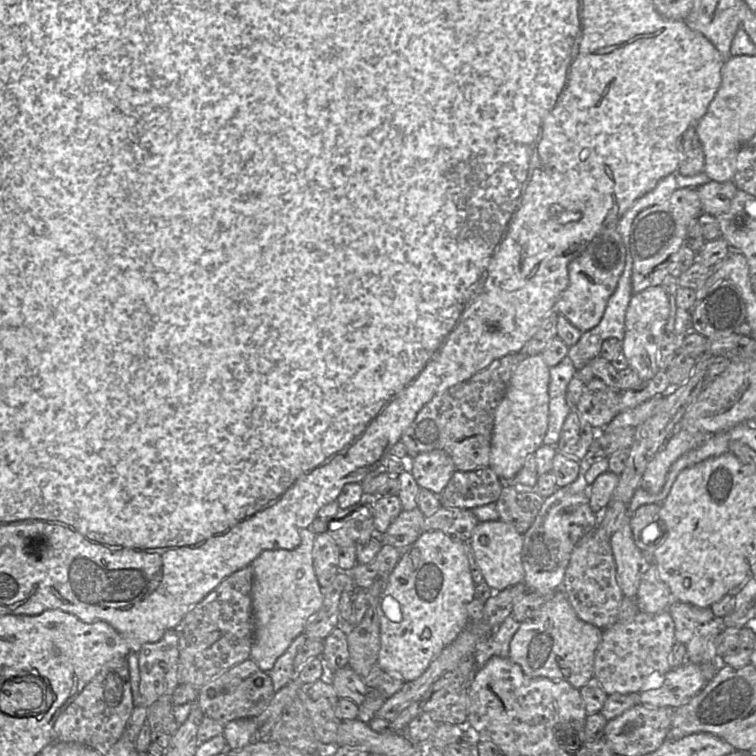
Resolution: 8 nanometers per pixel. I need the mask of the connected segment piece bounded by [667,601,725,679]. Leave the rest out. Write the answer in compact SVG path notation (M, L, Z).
M672 601L668 607L675 623L675 640L685 645L687 661L700 665L711 679L718 671L716 639L725 629L724 618L714 615L710 607L701 608Z

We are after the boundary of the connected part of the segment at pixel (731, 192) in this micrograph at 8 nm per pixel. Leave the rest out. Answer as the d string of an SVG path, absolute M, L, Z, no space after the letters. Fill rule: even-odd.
M733 181L708 183L697 188L702 212L711 216L718 216L730 208L738 188Z

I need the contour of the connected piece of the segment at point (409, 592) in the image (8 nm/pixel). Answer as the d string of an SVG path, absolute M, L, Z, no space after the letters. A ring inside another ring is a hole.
M440 530L422 532L402 555L390 573L382 591L377 611L380 621L380 650L378 665L390 676L399 676L404 682L419 678L442 650L452 643L469 623L468 605L475 598L465 542L452 539Z

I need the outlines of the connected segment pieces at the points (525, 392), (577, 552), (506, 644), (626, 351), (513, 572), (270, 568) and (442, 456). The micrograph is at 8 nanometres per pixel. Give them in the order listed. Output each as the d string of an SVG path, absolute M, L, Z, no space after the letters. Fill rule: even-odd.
M541 355L526 356L513 372L506 393L495 410L489 466L509 483L523 467L528 455L543 445L548 429L550 367Z
M600 527L586 533L576 544L566 568L562 590L577 616L602 630L617 622L624 597L617 579L610 537Z
M508 616L492 636L477 644L473 656L478 669L492 656L509 657L510 643L520 624L513 616Z
M662 285L649 287L633 294L625 316L625 335L622 342L622 353L628 366L637 372L641 381L653 378L658 372L658 353L666 323L670 314L669 295Z
M501 520L479 522L472 532L470 543L477 565L484 581L493 591L524 582L525 571L522 564L523 535L513 525Z
M310 528L301 530L301 542L295 549L263 551L251 563L253 569L252 607L255 624L250 658L268 673L276 660L288 649L293 640L304 632L311 618L323 604L320 587L313 565L315 533Z
M432 450L409 458L408 469L420 488L439 495L457 470L444 450Z

